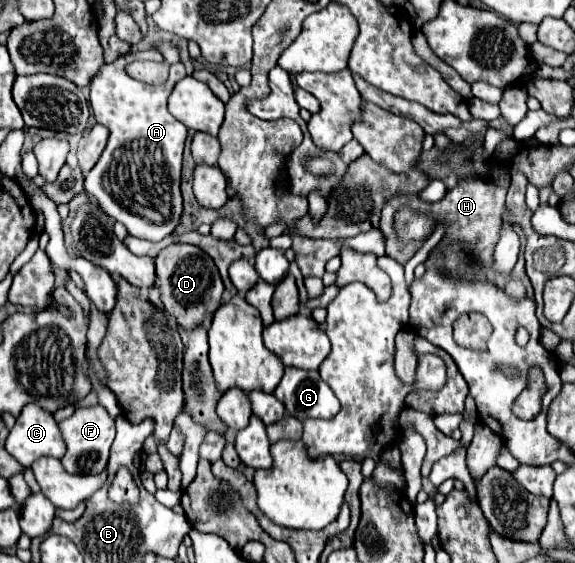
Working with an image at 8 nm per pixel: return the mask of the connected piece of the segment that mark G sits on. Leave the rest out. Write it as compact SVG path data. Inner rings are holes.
M285 368L285 376L281 378L279 386L273 392L283 404L285 410L295 416L297 420L305 418L331 418L339 412L339 400L331 392L329 384L321 380L317 370L301 370L301 368Z

